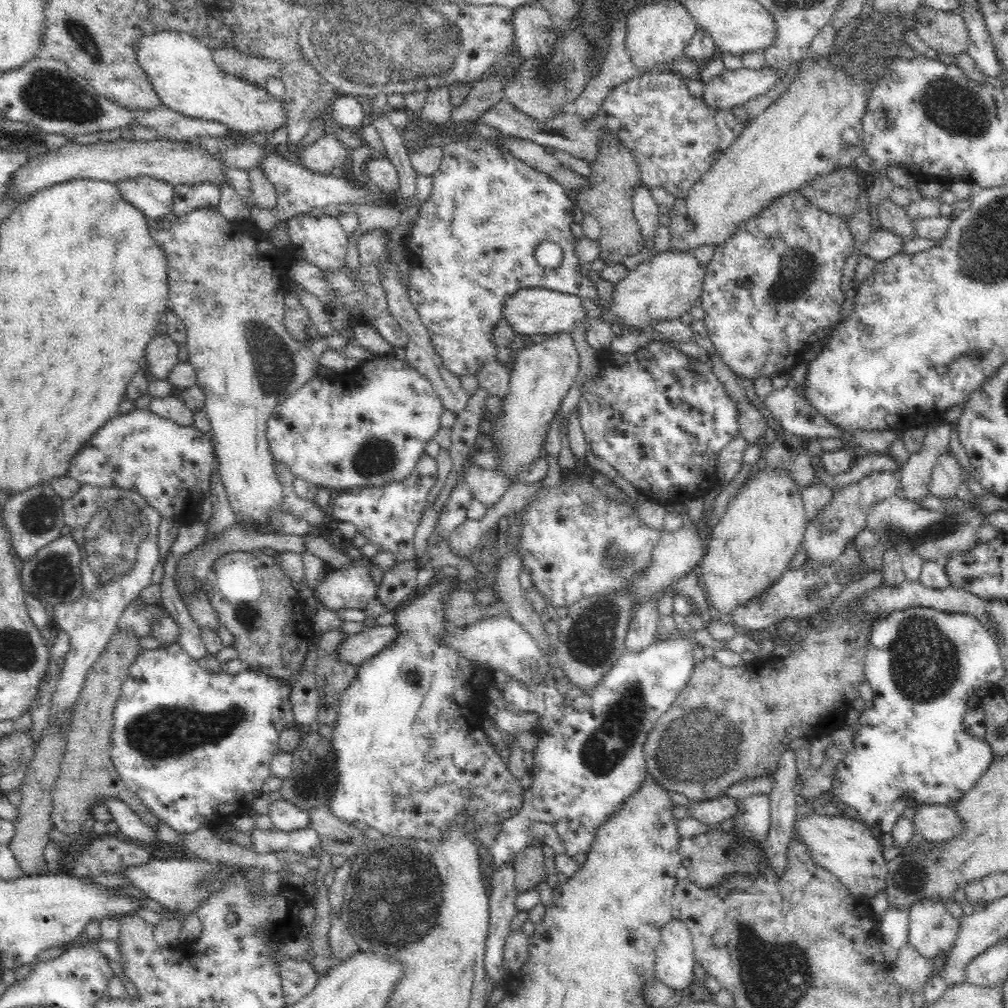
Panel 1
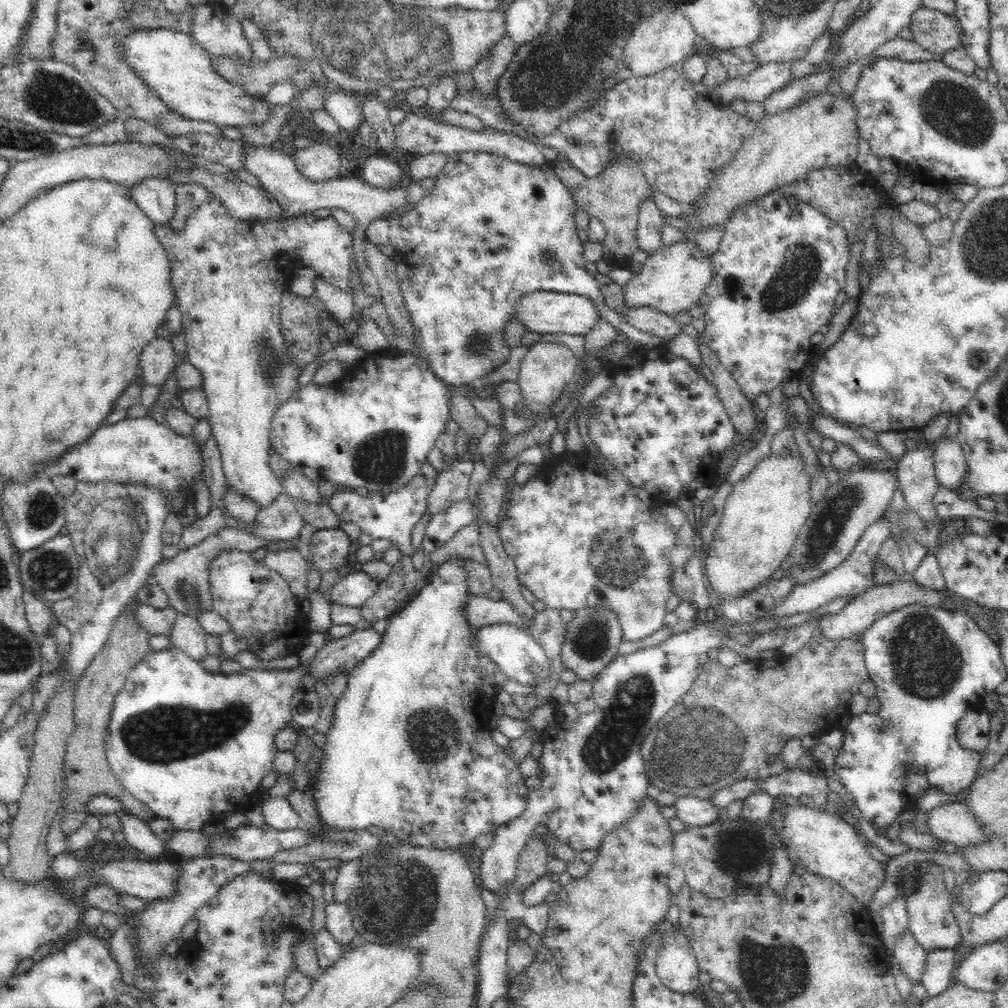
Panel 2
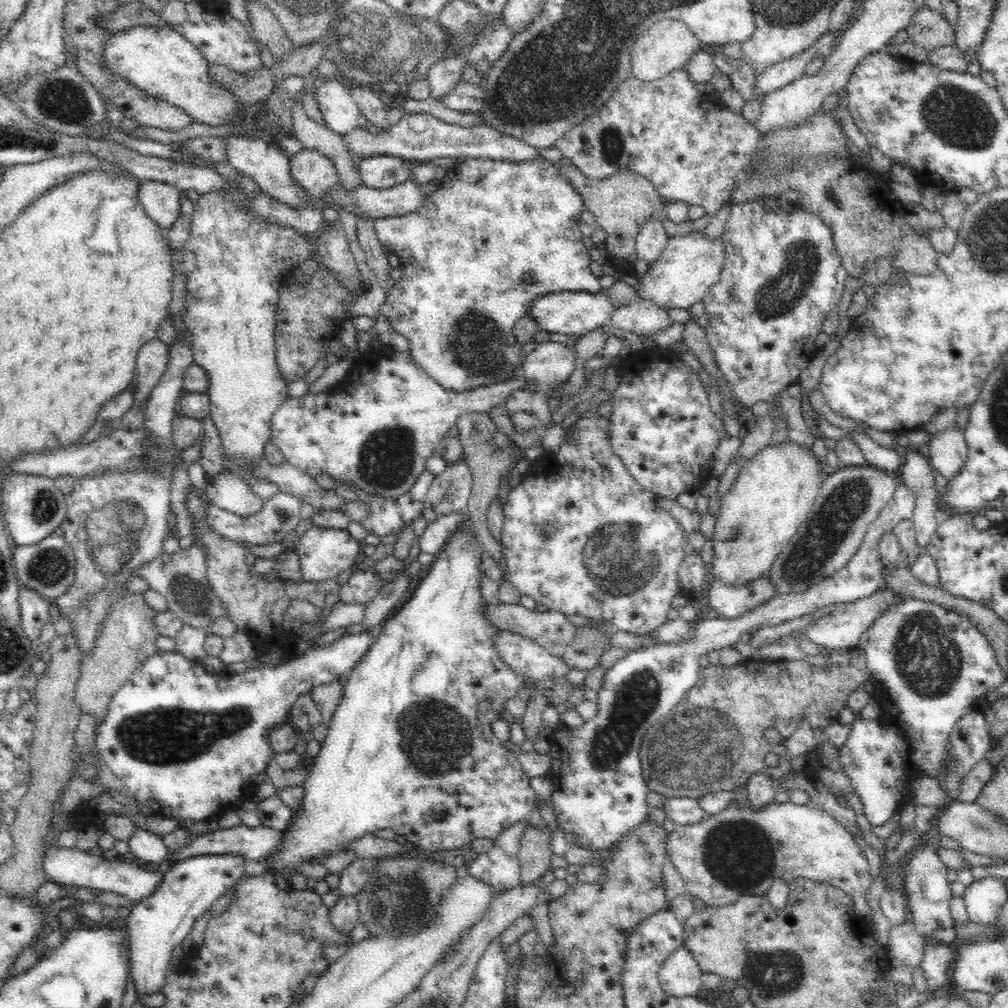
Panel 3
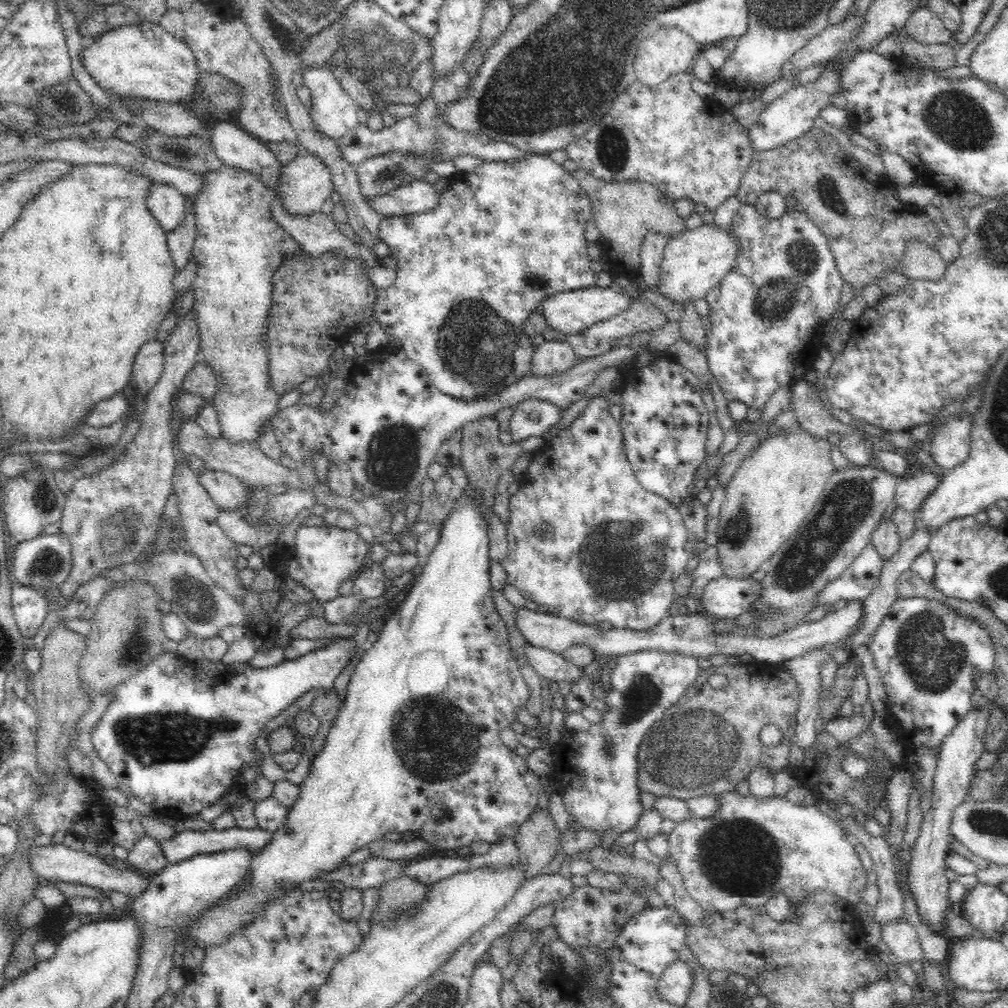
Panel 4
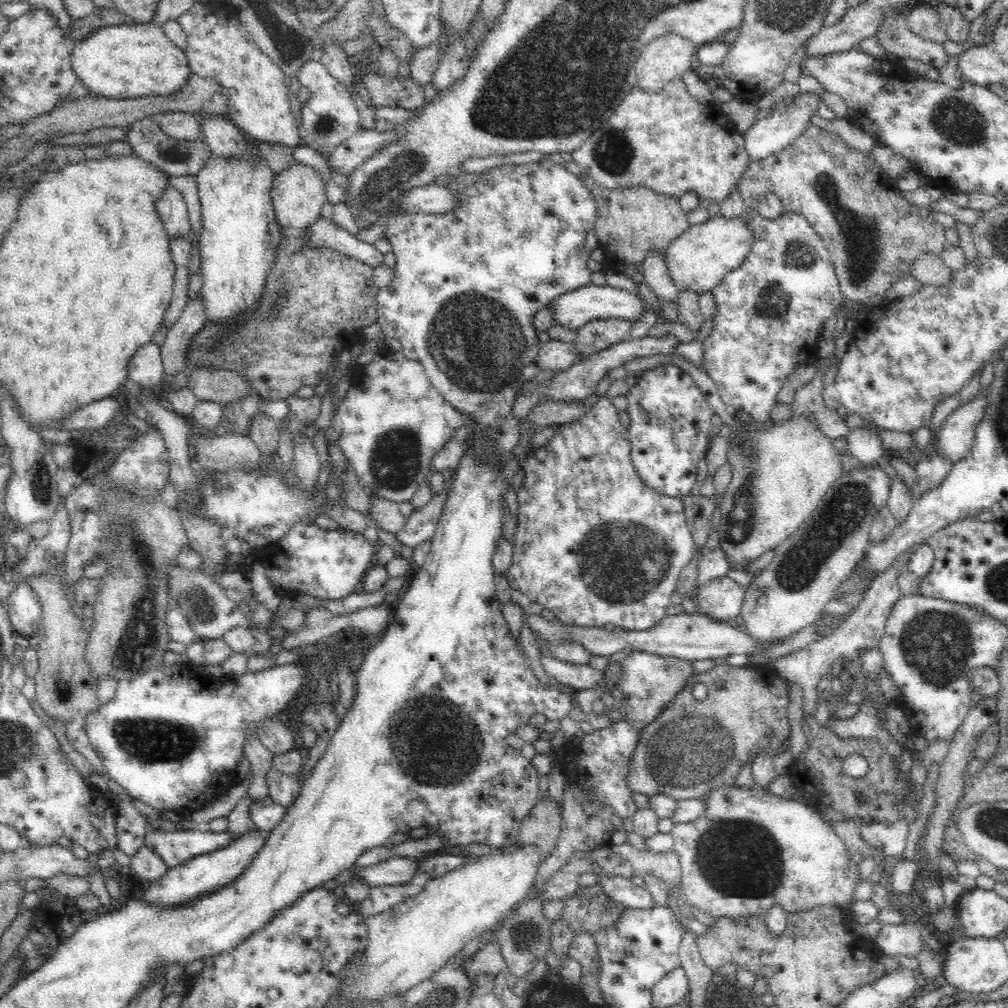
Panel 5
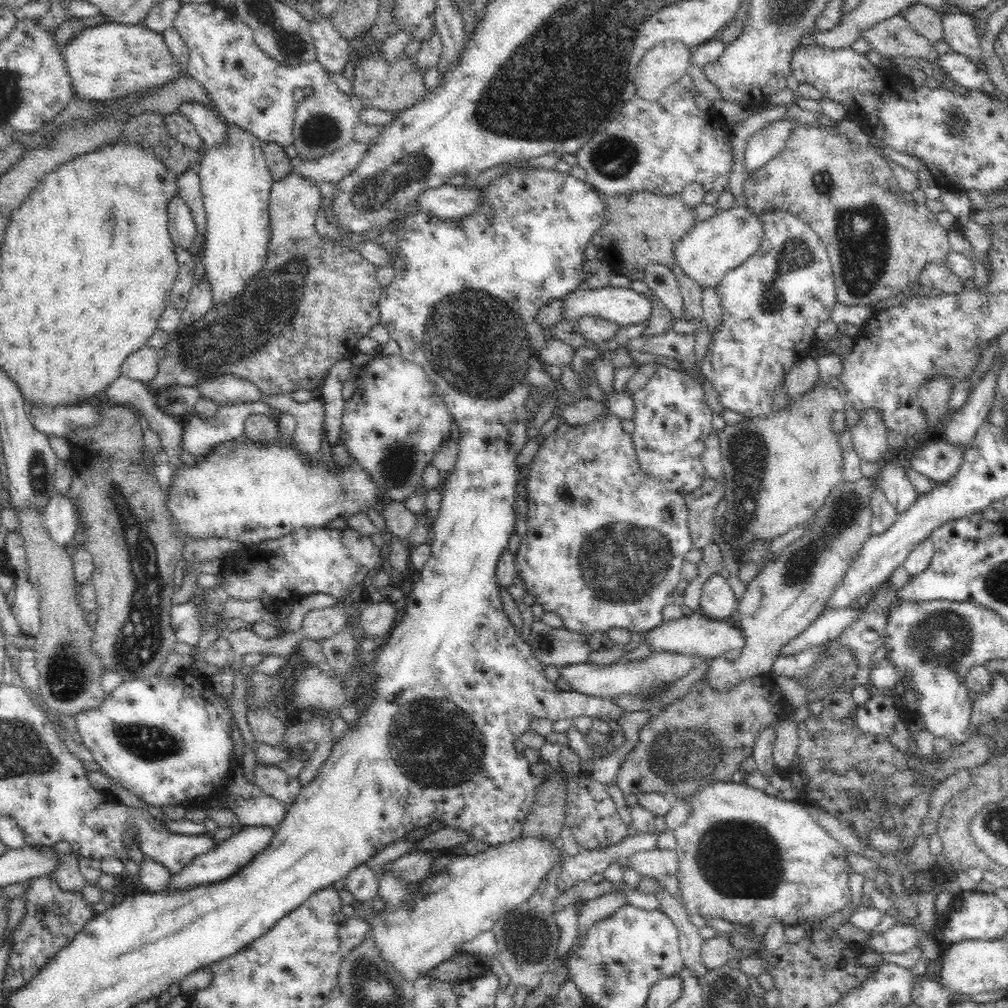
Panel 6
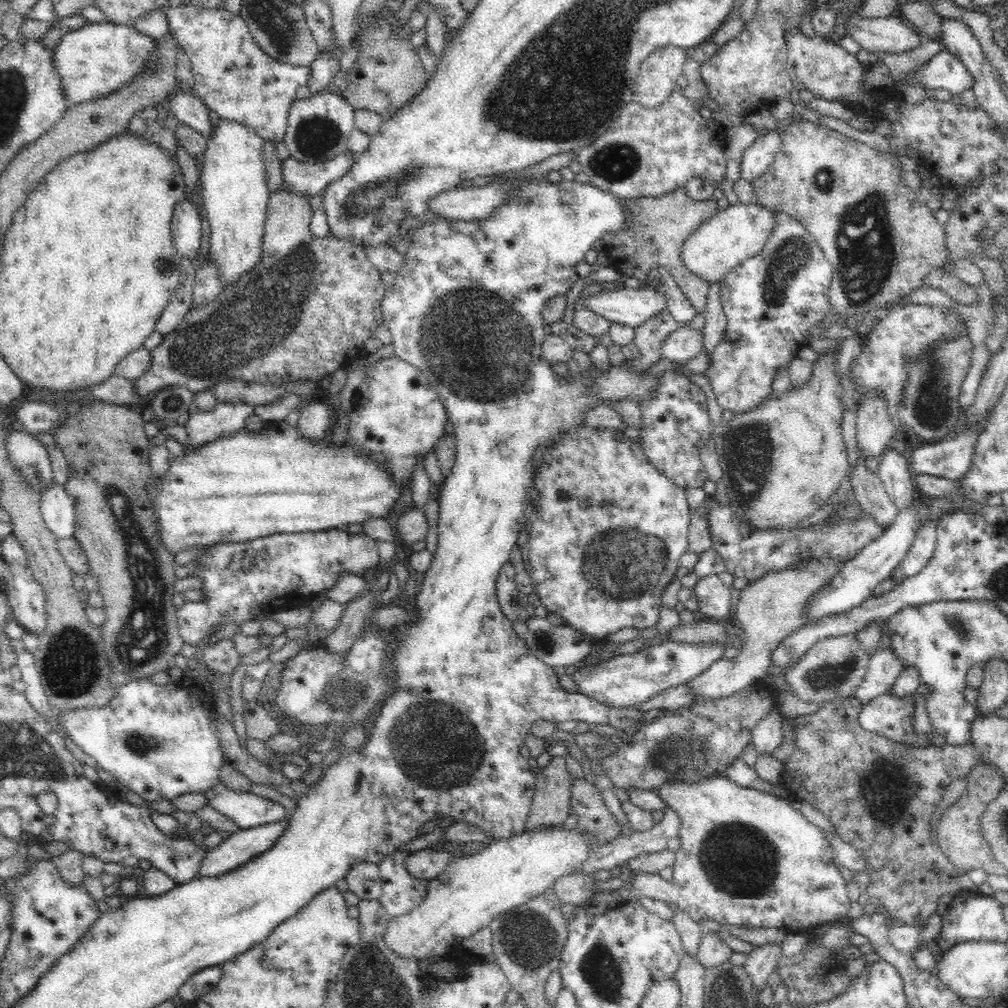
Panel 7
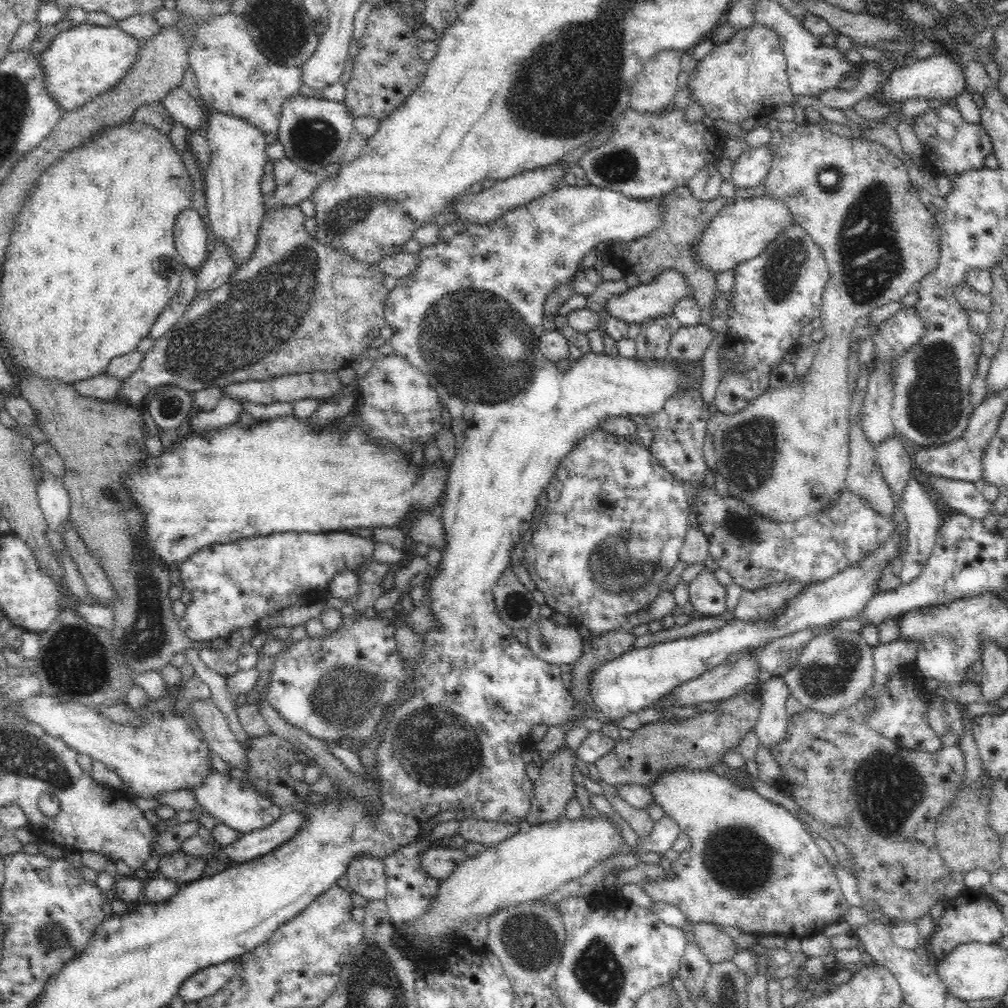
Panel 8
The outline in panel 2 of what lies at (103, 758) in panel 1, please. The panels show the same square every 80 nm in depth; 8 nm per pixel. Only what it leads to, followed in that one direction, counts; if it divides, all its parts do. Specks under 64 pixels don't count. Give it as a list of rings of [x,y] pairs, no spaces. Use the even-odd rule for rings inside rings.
[[[135,597],[130,603],[124,606],[120,612],[119,618],[112,624],[108,632],[108,638],[105,639],[100,653],[88,662],[84,672],[80,674],[74,686],[74,707],[76,714],[76,728],[72,736],[68,738],[68,746],[64,759],[65,776],[65,794],[63,798],[68,802],[64,816],[62,816],[61,828],[65,834],[72,834],[80,828],[80,824],[86,820],[89,815],[86,802],[92,796],[98,794],[108,794],[124,803],[126,808],[130,809],[131,814],[142,819],[155,818],[154,812],[144,803],[134,798],[120,784],[116,775],[112,772],[104,754],[104,734],[110,723],[113,702],[116,695],[122,690],[126,682],[128,673],[138,662],[144,660],[148,652],[152,652],[150,647],[151,635],[140,623],[136,621],[138,614],[138,598]]]

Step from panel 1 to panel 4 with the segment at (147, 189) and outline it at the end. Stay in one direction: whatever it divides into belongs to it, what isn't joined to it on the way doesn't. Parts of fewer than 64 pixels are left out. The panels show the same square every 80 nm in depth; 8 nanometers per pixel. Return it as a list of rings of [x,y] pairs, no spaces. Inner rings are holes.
[[[154,184],[147,194],[147,207],[168,234],[184,226],[187,197],[170,184]]]

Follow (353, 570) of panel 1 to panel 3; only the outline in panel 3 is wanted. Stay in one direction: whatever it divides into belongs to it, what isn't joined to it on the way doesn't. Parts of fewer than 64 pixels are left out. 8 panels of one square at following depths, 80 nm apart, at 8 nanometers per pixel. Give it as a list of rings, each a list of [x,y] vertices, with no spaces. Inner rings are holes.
[[[372,567],[354,570],[353,574],[340,590],[340,601],[346,604],[365,604],[380,594],[384,582],[377,577]]]

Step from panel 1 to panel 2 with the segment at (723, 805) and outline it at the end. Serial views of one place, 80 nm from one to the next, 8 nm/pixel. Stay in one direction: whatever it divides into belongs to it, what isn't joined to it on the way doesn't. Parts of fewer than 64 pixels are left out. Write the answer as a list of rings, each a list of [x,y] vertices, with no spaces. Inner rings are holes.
[[[680,796],[672,804],[674,818],[682,821],[684,826],[704,826],[712,824],[718,818],[725,818],[724,809],[716,807],[710,799],[702,800],[696,796]]]

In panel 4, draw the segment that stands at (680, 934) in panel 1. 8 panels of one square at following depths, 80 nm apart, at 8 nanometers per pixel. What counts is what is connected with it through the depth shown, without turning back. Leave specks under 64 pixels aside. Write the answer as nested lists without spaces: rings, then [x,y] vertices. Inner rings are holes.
[[[678,958],[661,974],[656,993],[664,1001],[683,1007],[691,988],[692,971],[682,959]]]

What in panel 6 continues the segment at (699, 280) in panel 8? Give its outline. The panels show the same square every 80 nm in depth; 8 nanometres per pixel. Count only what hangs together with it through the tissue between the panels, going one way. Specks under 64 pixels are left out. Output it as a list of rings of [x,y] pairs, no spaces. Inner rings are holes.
[[[637,192],[609,197],[603,195],[603,199],[607,202],[607,221],[598,230],[596,243],[599,251],[604,252],[603,258],[609,263],[610,270],[615,274],[625,275],[630,280],[644,280],[645,268],[649,264],[656,263],[668,267],[679,282],[679,288],[684,299],[685,318],[702,319],[702,291],[704,287],[684,274],[684,271],[676,264],[674,254],[674,250],[684,234],[687,234],[698,222],[695,207],[686,206],[681,193],[662,196],[649,192]]]

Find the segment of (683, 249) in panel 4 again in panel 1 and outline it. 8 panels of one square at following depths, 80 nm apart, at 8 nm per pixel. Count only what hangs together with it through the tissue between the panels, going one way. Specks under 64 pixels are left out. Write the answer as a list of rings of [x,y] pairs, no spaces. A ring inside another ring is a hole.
[[[670,248],[654,252],[650,260],[638,264],[634,271],[627,272],[626,278],[616,283],[608,307],[619,318],[619,324],[645,330],[652,317],[678,319],[680,314],[689,312],[699,300],[704,279],[705,268],[691,251],[674,251]]]

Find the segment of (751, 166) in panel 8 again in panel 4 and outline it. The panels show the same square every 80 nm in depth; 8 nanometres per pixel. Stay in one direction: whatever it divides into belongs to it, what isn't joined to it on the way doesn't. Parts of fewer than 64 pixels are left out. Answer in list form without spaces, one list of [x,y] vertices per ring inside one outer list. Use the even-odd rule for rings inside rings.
[[[828,67],[814,83],[804,86],[797,84],[782,98],[774,100],[772,104],[765,106],[759,120],[749,129],[749,140],[754,152],[776,150],[780,146],[786,146],[788,142],[800,138],[808,133],[813,127],[819,111],[829,107],[831,97],[838,92],[840,86],[840,75],[832,67]]]

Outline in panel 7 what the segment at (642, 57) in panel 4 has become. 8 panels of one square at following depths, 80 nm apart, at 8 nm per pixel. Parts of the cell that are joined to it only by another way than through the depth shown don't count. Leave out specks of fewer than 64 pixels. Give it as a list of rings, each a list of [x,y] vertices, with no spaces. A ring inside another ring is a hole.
[[[663,46],[644,59],[634,77],[632,100],[645,108],[658,108],[672,96],[686,60],[684,49]]]

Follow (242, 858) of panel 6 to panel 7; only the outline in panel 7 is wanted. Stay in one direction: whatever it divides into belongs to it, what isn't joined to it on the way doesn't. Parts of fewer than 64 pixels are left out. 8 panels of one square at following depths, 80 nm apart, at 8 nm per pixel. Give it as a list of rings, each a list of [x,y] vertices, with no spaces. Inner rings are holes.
[[[289,818],[229,833],[207,852],[196,877],[222,876],[270,850],[288,828]]]

